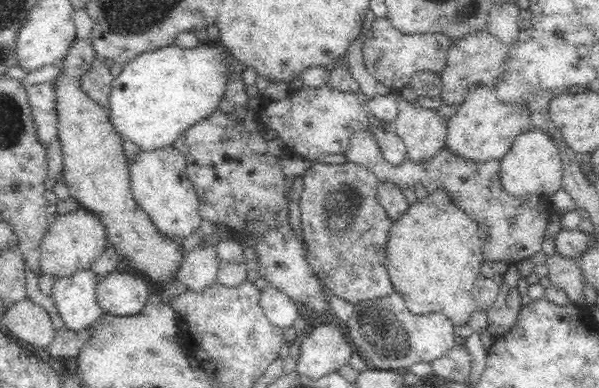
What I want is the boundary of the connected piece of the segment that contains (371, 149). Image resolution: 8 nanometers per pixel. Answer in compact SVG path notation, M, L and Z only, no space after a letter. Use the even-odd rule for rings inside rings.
M373 129L354 132L349 145L350 148L345 152L347 160L365 166L377 176L379 182L387 180L397 184L402 190L410 188L414 191L416 184L422 184L428 193L438 189L445 190L451 201L460 207L468 218L477 222L484 262L503 261L517 264L518 260L530 259L541 252L544 232L554 208L547 195L528 194L518 197L508 194L500 180L499 160L466 160L443 147L424 162L412 162L406 158L394 166L380 152Z

